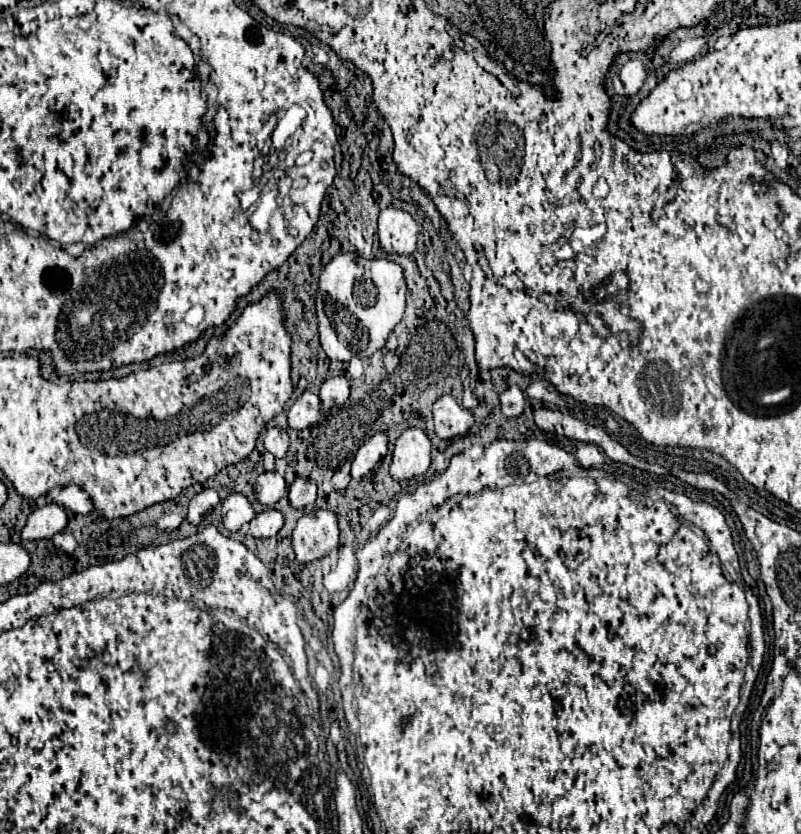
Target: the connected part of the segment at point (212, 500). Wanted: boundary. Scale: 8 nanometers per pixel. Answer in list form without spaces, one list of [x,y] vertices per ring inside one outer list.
[[[204,489],[202,493],[198,493],[192,501],[190,501],[190,511],[188,511],[188,521],[192,525],[198,525],[204,515],[208,515],[216,505],[220,503],[220,497],[214,489]]]

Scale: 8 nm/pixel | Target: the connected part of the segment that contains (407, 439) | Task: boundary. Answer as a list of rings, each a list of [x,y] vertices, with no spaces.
[[[418,427],[406,429],[394,445],[390,475],[396,481],[424,475],[430,467],[430,453],[432,453],[432,443],[426,431]]]

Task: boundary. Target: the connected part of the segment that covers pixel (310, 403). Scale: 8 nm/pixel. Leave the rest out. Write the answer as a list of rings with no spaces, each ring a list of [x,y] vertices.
[[[304,391],[288,411],[288,425],[292,429],[306,429],[320,417],[320,399],[316,393]]]

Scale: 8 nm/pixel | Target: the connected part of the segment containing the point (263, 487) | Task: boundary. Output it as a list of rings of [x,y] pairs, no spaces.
[[[266,471],[256,481],[256,497],[262,505],[274,507],[286,495],[286,481],[278,471]]]

